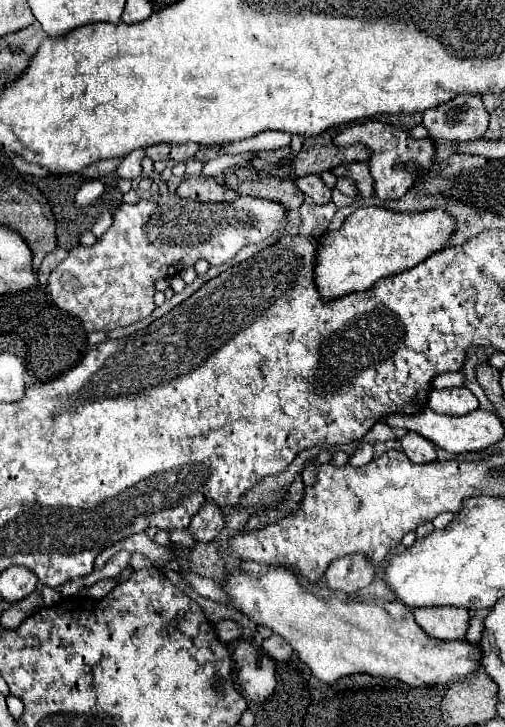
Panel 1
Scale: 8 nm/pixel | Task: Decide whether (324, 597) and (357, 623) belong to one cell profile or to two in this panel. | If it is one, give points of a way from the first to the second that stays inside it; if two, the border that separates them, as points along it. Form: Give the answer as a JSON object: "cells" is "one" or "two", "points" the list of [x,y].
{"cells":"one","points":[[341,610]]}

